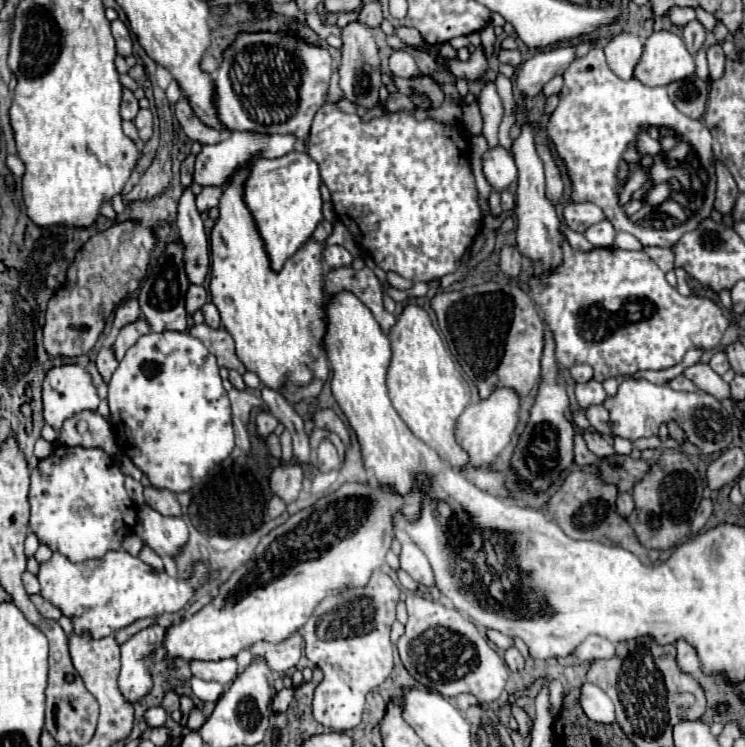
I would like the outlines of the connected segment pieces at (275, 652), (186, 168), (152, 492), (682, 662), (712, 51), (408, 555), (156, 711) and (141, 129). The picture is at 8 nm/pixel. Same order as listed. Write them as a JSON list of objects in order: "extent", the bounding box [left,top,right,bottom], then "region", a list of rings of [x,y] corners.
[{"extent":[264,633,302,673],"region":[[[294,633],[290,639],[282,643],[264,643],[264,661],[274,673],[282,673],[296,667],[300,655],[302,655],[300,633]]]},{"extent":[182,155,194,187],"region":[[[188,155],[182,163],[182,187],[192,185],[192,175],[194,175],[194,155]]]},{"extent":[144,487,182,517],"region":[[[146,487],[144,499],[146,499],[146,505],[152,507],[154,511],[158,511],[160,515],[170,515],[170,517],[182,515],[180,503],[176,501],[176,497],[170,491],[158,491],[154,487]]]},{"extent":[676,641,700,675],"region":[[[678,641],[676,643],[676,663],[678,663],[678,669],[682,673],[688,673],[688,675],[696,675],[698,669],[700,669],[700,661],[698,661],[698,655],[694,651],[694,647],[690,647],[686,641]]]},{"extent":[708,43,724,81],"region":[[[716,43],[712,47],[708,47],[708,67],[710,67],[710,79],[716,81],[724,75],[724,53],[722,53],[722,45]]]},{"extent":[400,543,434,589],"region":[[[404,543],[402,545],[402,555],[400,555],[400,567],[420,585],[426,589],[434,587],[434,575],[430,569],[430,563],[426,555],[420,551],[416,543]]]},{"extent":[144,707,166,727],"region":[[[150,707],[144,711],[144,721],[148,727],[162,727],[166,721],[166,711],[162,707]]]},{"extent":[134,109,152,143],"region":[[[140,109],[140,113],[134,119],[134,125],[138,129],[140,139],[146,143],[152,137],[152,113],[150,113],[150,109]]]}]

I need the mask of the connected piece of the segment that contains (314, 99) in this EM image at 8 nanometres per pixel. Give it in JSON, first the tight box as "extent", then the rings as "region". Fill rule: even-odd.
{"extent":[216,33,332,143],"region":[[[240,33],[232,47],[224,51],[222,65],[218,69],[216,103],[218,117],[228,131],[266,131],[266,133],[294,133],[298,143],[310,131],[314,113],[324,105],[328,83],[332,75],[332,59],[324,47],[314,47],[298,37],[286,33]]]}

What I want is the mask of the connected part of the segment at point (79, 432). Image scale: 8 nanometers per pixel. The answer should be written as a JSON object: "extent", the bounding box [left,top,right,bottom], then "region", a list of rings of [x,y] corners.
{"extent":[58,409,118,457],"region":[[[88,409],[72,415],[62,423],[58,441],[70,447],[98,447],[110,457],[114,457],[114,453],[118,451],[110,423],[98,411]]]}

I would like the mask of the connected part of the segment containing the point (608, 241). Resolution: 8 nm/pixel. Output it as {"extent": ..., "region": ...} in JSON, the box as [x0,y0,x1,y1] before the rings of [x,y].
{"extent":[584,223,616,247],"region":[[[596,223],[594,227],[590,227],[590,233],[584,233],[586,239],[594,245],[594,247],[612,247],[614,245],[614,237],[616,237],[616,229],[612,223]]]}

